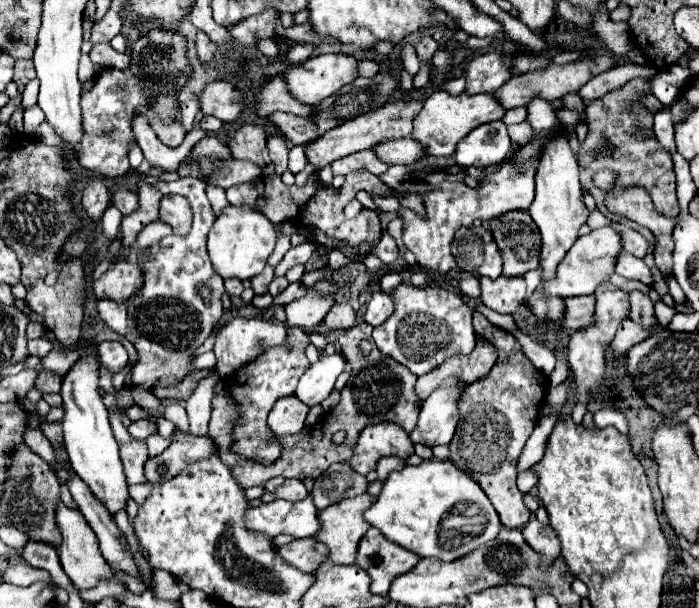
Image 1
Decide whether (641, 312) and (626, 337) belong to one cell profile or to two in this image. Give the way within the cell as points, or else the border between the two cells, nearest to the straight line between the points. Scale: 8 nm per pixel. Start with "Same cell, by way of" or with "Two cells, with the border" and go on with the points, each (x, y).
Two cells, with the border (629, 317), (630, 319), (635, 320), (635, 322), (638, 322), (643, 328), (648, 329), (651, 329), (654, 326), (654, 323), (657, 322)

